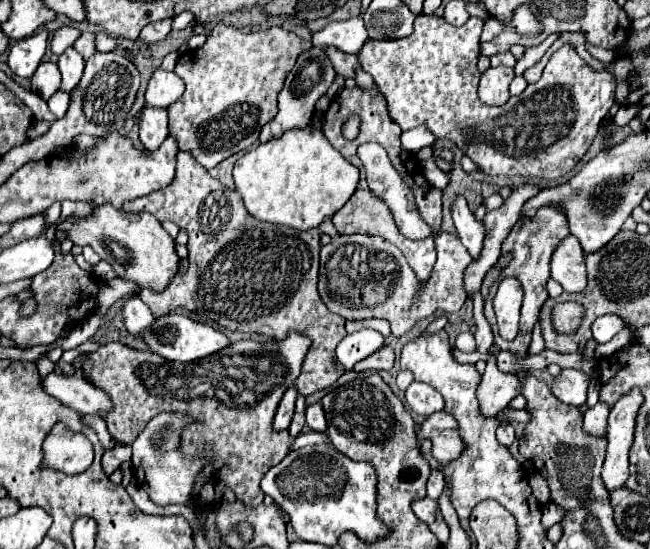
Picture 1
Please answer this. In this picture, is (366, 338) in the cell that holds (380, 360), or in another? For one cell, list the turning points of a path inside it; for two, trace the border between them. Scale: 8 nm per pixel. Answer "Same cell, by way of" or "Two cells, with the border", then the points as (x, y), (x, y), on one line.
Two cells, with the border (354, 370), (356, 363), (366, 359), (386, 344)

